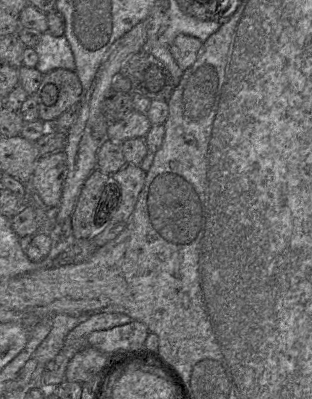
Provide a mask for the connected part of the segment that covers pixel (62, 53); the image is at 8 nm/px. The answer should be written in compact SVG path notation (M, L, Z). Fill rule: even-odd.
M49 31L44 32L34 48L38 55L36 68L42 74L57 68L75 71L73 52L65 35L55 36Z

